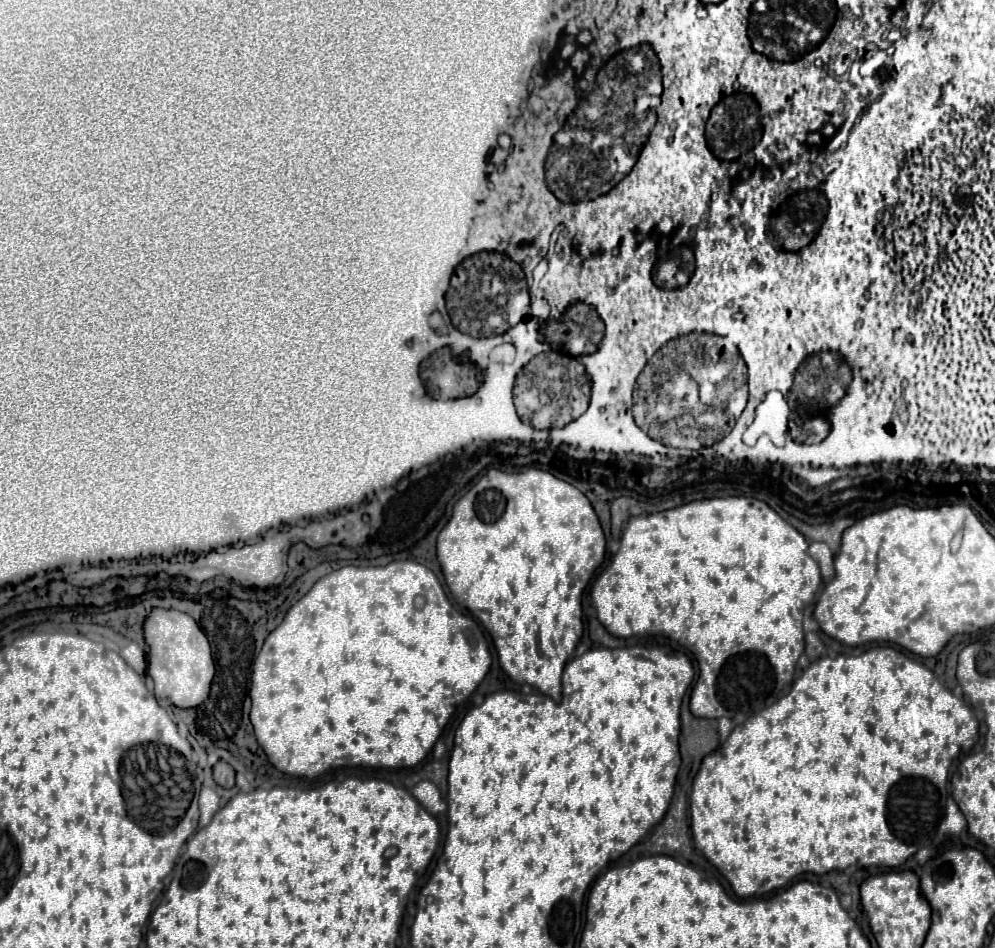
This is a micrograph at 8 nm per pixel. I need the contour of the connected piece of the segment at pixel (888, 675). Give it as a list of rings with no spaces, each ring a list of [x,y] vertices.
[[[871,648],[861,656],[840,654],[836,658],[821,658],[813,662],[801,678],[795,680],[791,692],[775,702],[773,706],[751,716],[747,722],[737,726],[721,750],[709,754],[701,762],[701,770],[695,776],[691,792],[691,830],[695,846],[705,858],[729,880],[733,892],[739,898],[765,896],[773,890],[787,886],[795,876],[813,872],[827,874],[831,870],[845,870],[847,866],[901,866],[919,848],[933,842],[935,830],[945,814],[947,802],[947,776],[955,758],[965,756],[979,738],[979,724],[971,708],[963,700],[955,698],[937,676],[921,662],[899,654],[895,648]]]

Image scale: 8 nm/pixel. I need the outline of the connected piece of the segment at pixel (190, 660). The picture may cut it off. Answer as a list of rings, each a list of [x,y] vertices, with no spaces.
[[[155,608],[145,622],[145,642],[149,646],[147,674],[155,682],[155,696],[167,698],[177,708],[197,708],[205,704],[215,678],[215,662],[209,640],[199,624],[179,610]]]

